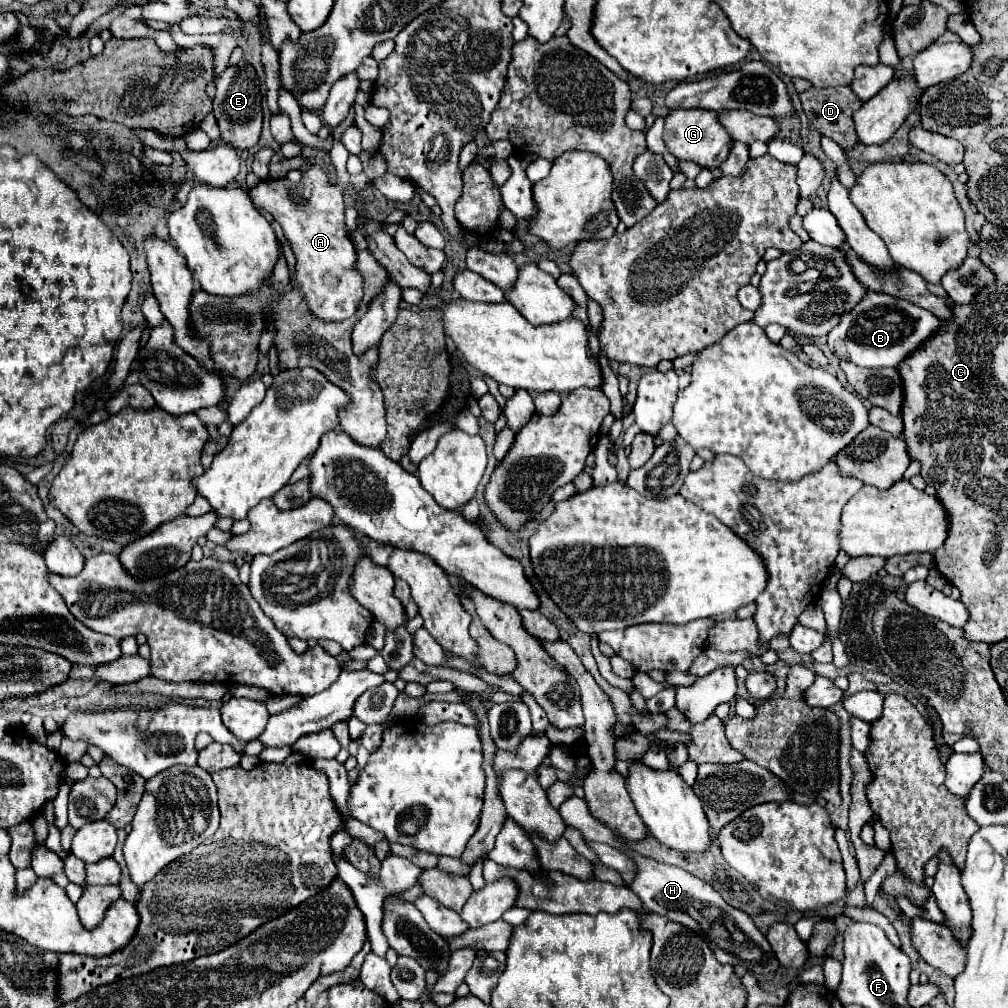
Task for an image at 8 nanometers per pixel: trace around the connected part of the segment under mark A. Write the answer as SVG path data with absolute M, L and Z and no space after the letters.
M310 167L300 183L292 183L288 179L270 179L270 181L260 181L252 191L250 197L256 207L266 209L274 221L278 221L284 229L286 239L292 243L292 251L296 255L296 277L292 285L300 289L310 305L312 315L324 321L340 321L348 319L354 315L360 299L362 299L362 279L360 273L354 269L356 263L356 251L354 243L350 241L350 235L344 229L344 199L342 191L338 191L326 173L320 167Z

